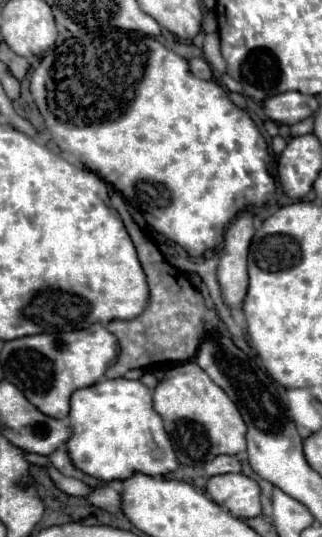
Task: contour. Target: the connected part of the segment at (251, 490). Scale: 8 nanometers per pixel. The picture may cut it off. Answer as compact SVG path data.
M243 473L215 475L207 481L207 495L229 509L239 519L251 519L261 515L261 489L259 483Z

